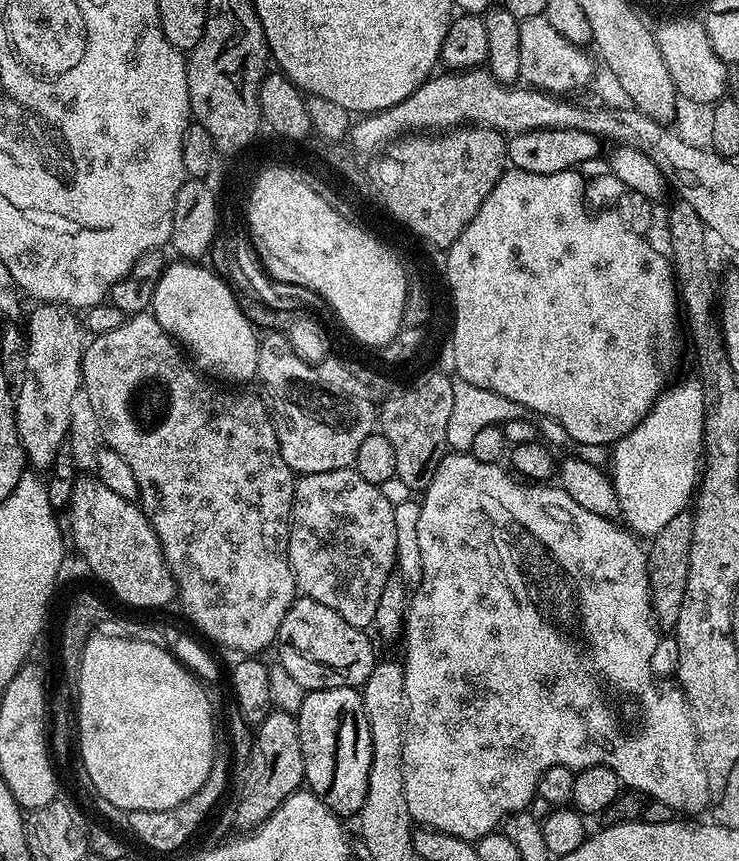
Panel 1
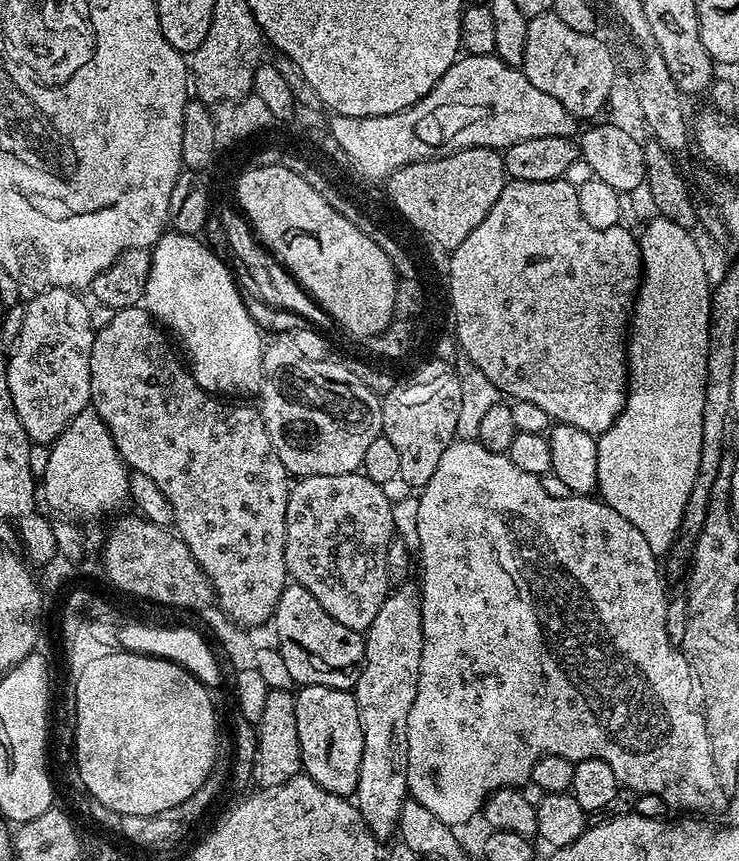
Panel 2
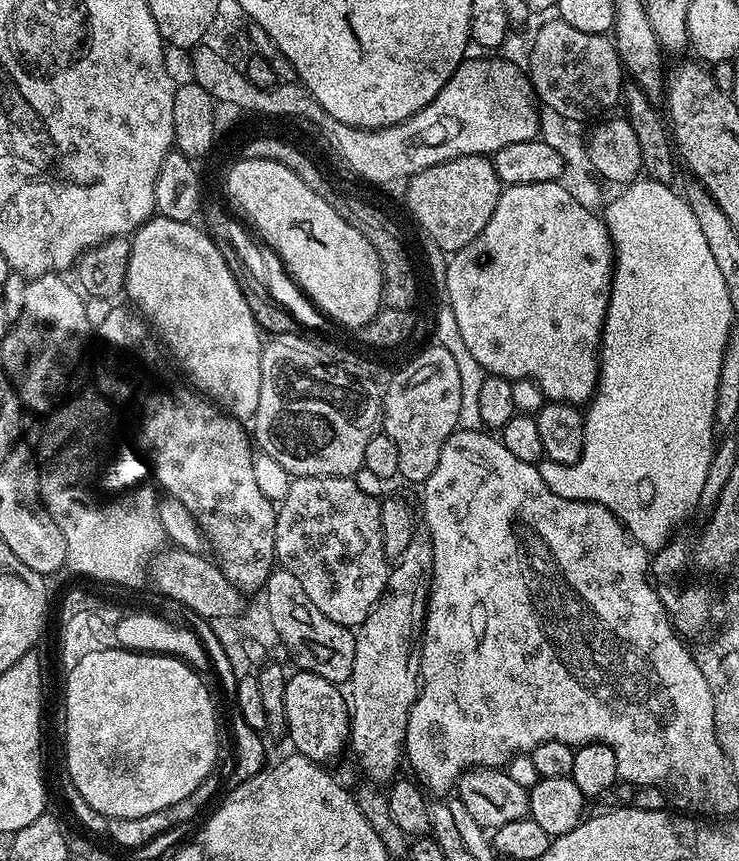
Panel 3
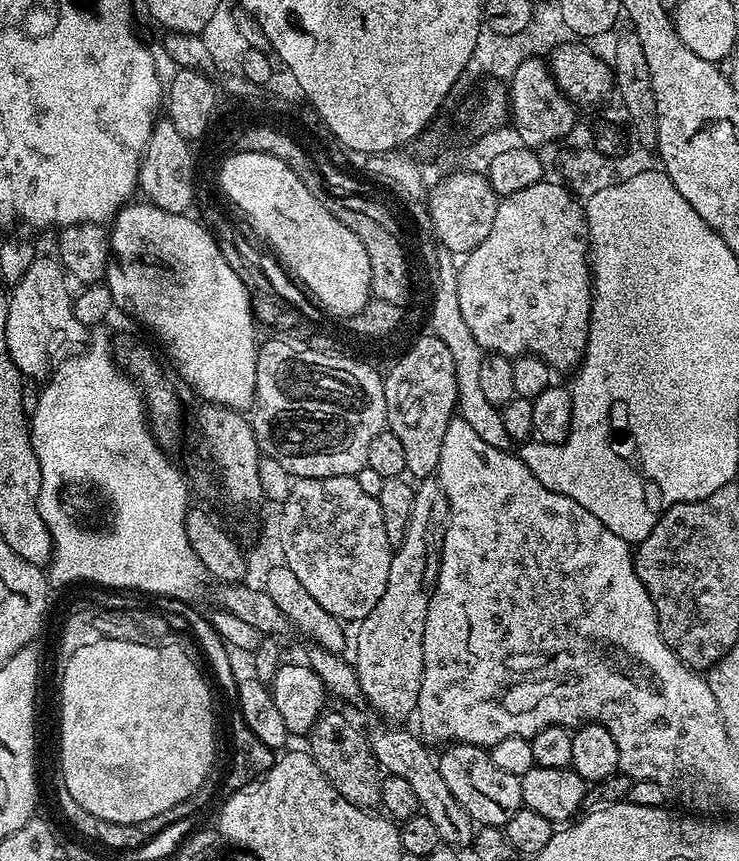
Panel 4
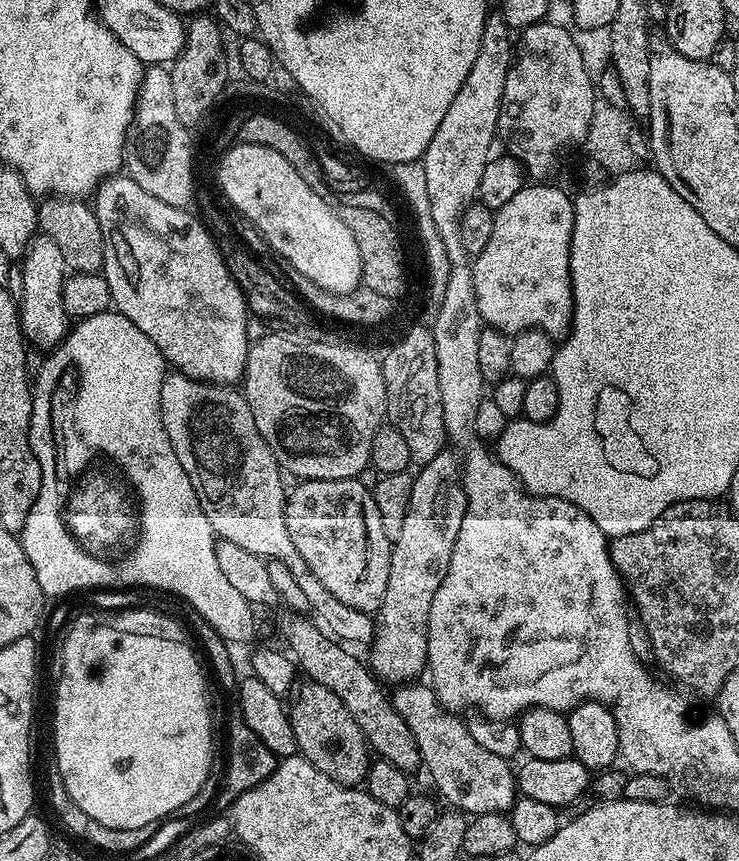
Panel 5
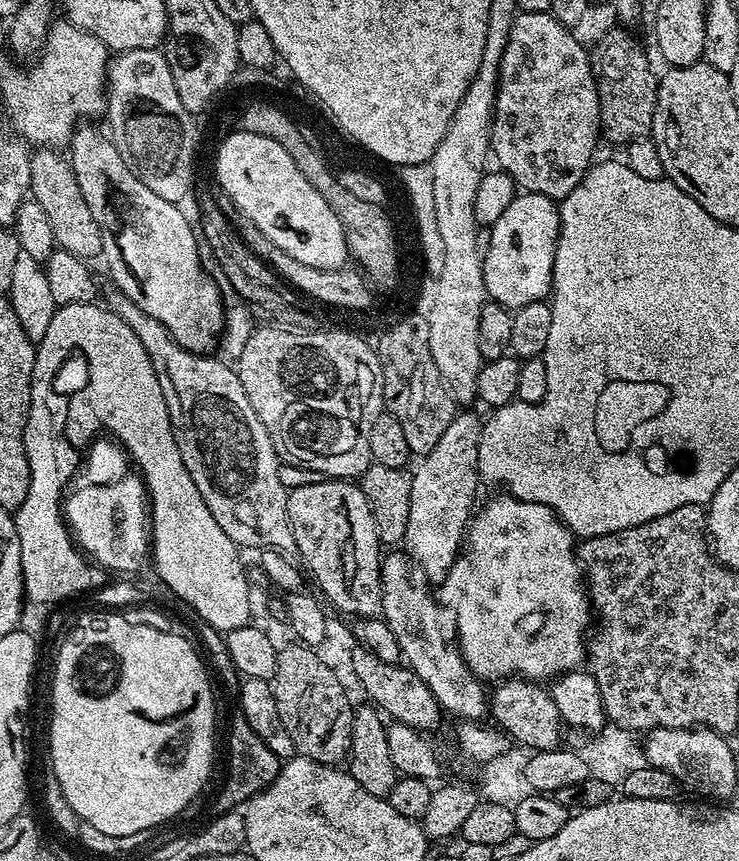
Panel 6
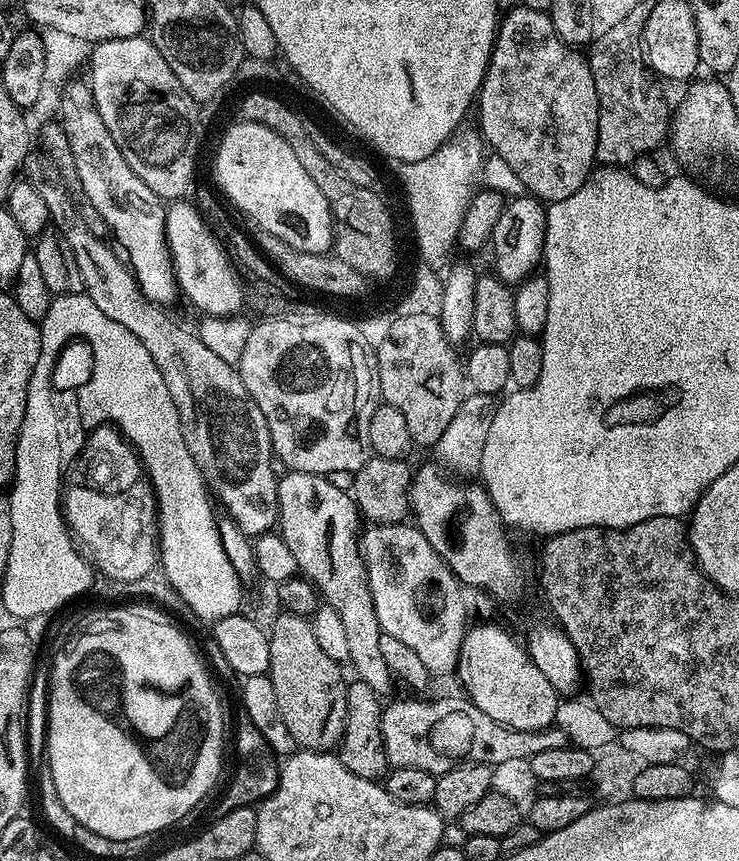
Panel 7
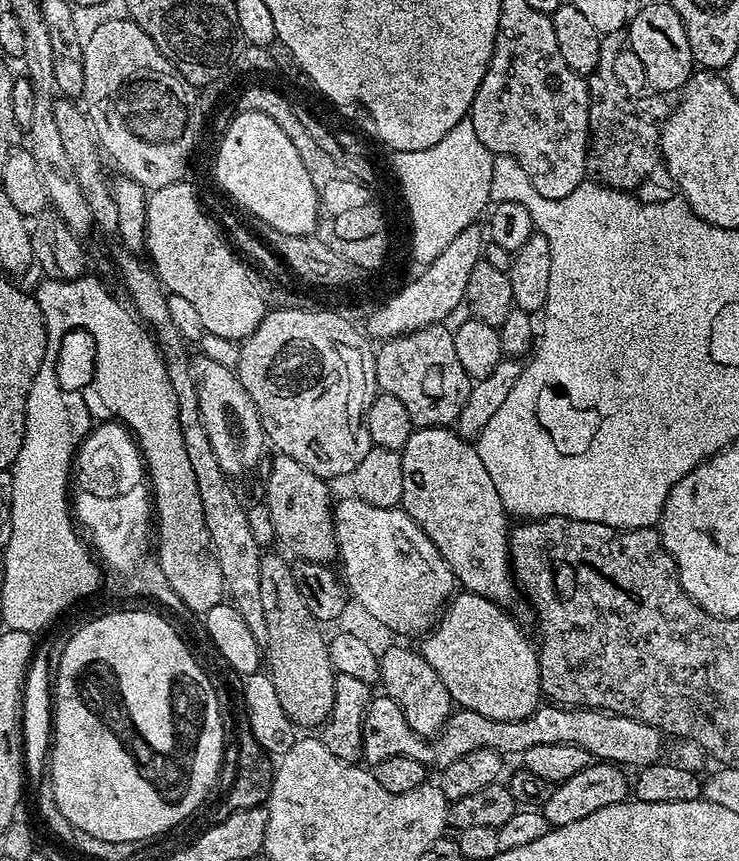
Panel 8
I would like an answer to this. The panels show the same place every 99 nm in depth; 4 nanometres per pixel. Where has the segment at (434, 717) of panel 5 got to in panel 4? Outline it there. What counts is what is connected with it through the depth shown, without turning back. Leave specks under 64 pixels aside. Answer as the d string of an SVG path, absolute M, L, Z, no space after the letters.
M452 743L444 749L444 756L437 757L437 768L450 794L466 810L473 823L481 827L503 827L523 807L520 779L498 767L487 749L476 744Z

